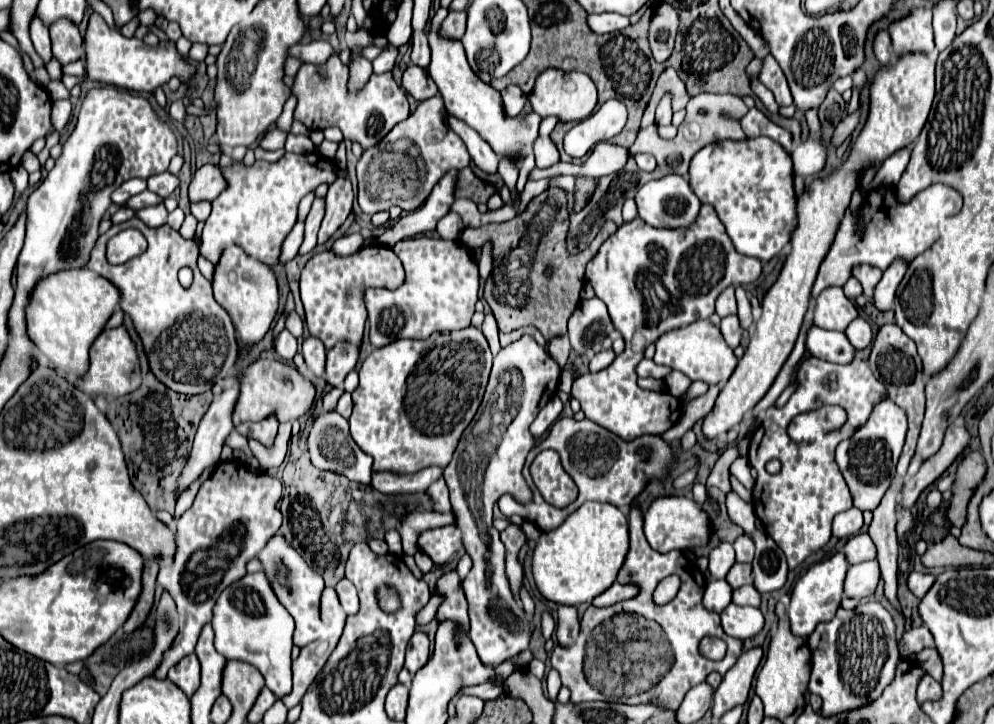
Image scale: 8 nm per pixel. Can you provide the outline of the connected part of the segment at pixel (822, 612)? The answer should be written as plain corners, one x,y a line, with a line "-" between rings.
837,552
835,556
813,564
795,582
791,590
791,604
789,604
789,620
791,620
791,630
795,636
809,636
819,622
829,622
833,618
843,596
845,572
847,572
847,560
843,552

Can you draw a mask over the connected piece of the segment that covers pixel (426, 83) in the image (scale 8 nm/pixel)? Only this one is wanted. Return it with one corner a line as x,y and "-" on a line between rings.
409,66
403,72
403,88
419,102
427,100
439,92
433,78
429,78
427,70
419,68
419,66

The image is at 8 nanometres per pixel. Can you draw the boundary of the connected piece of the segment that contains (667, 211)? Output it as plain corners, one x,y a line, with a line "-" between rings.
669,174
659,180
651,180
645,186
641,186
635,194
635,204
637,204
637,216
647,222
653,228
681,228
689,226
699,212
699,198
689,190
689,184
683,176

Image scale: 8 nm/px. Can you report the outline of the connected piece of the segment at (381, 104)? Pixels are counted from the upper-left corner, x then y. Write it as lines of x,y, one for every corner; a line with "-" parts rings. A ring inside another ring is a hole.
331,56
325,64
301,64
291,86
291,94
297,98
293,118
305,124
309,130
325,130
337,126
345,140
359,142
363,150
381,142
381,138
397,124
409,116
409,104
405,92
393,80
393,72
371,74
369,82
359,92
347,90
349,66
345,66
339,56
-
325,74
325,80
319,76

